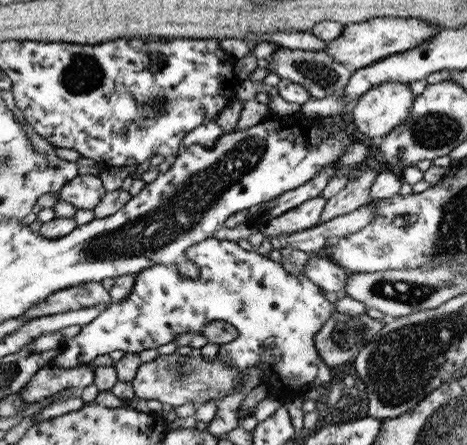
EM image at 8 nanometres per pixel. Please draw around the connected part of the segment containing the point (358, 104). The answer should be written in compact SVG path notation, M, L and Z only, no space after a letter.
M382 82L361 94L350 108L351 117L356 127L356 136L365 142L374 143L395 126L398 126L409 114L415 97L408 85L400 82Z

